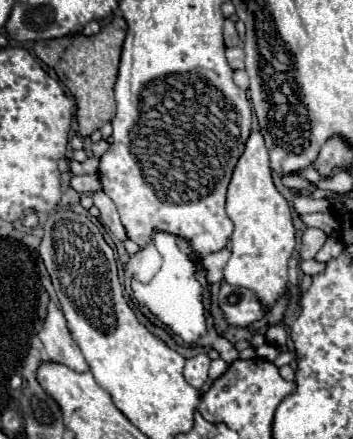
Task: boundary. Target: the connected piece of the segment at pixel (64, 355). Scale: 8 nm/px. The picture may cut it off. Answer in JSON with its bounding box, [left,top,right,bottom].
[37,301,89,373]

